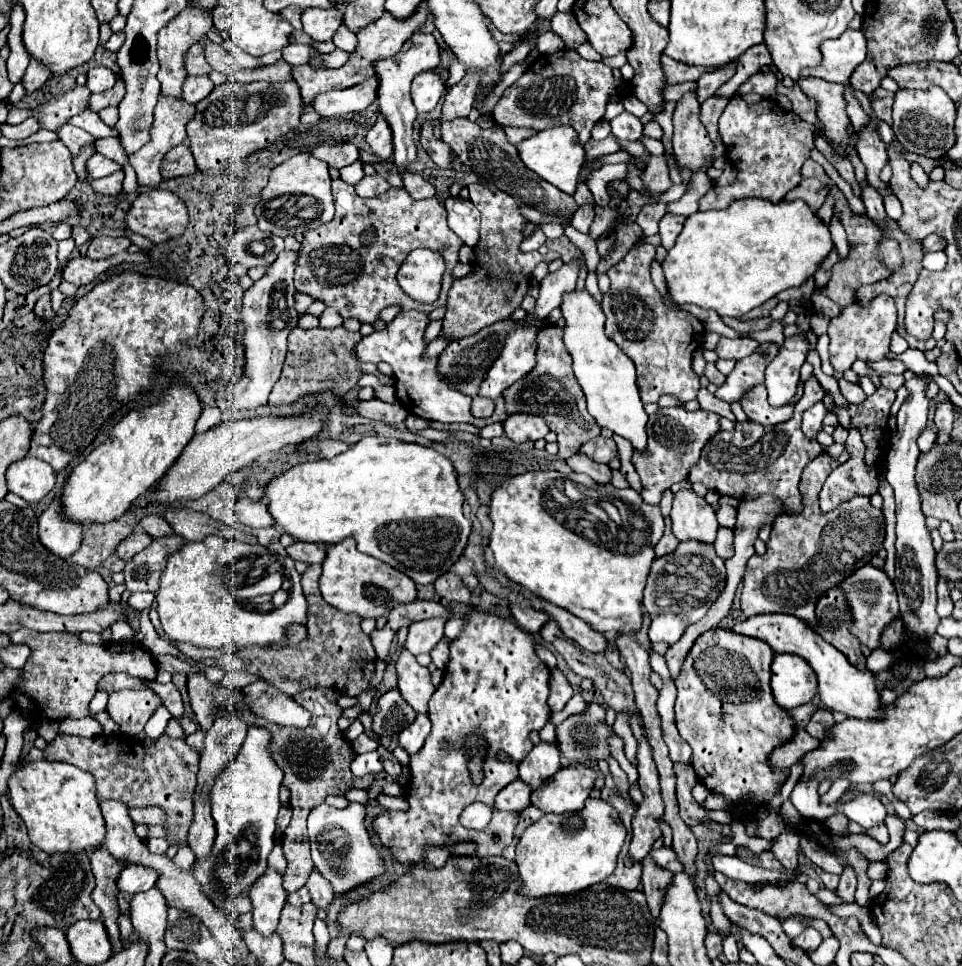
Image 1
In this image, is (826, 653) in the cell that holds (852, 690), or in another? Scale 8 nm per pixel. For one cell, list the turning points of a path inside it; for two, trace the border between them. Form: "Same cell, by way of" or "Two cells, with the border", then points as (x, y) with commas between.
Same cell, by way of (840, 671)

